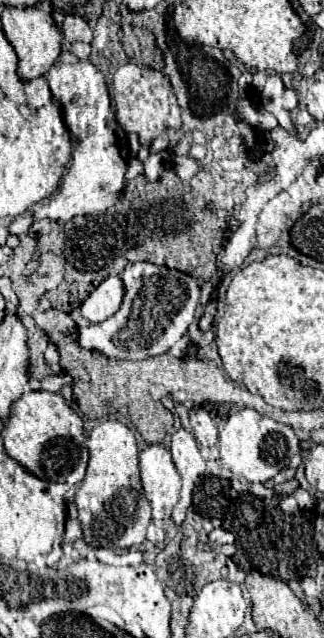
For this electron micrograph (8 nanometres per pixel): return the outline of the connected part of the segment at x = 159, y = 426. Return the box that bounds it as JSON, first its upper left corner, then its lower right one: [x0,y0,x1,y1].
[39,309,267,453]

